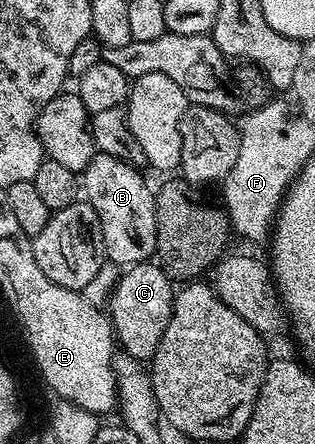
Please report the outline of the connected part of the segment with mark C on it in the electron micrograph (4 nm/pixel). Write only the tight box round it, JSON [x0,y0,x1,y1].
[109,262,176,361]

